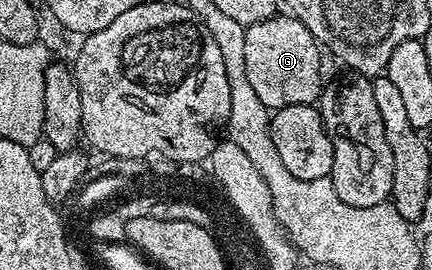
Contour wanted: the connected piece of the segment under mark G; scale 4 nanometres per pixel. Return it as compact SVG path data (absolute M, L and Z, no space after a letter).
M274 16L245 27L245 43L243 44L243 60L247 64L247 80L251 80L251 88L255 88L255 96L263 100L270 111L282 110L288 106L307 106L320 99L323 89L321 78L322 47L317 39L311 36L308 28L292 16Z

